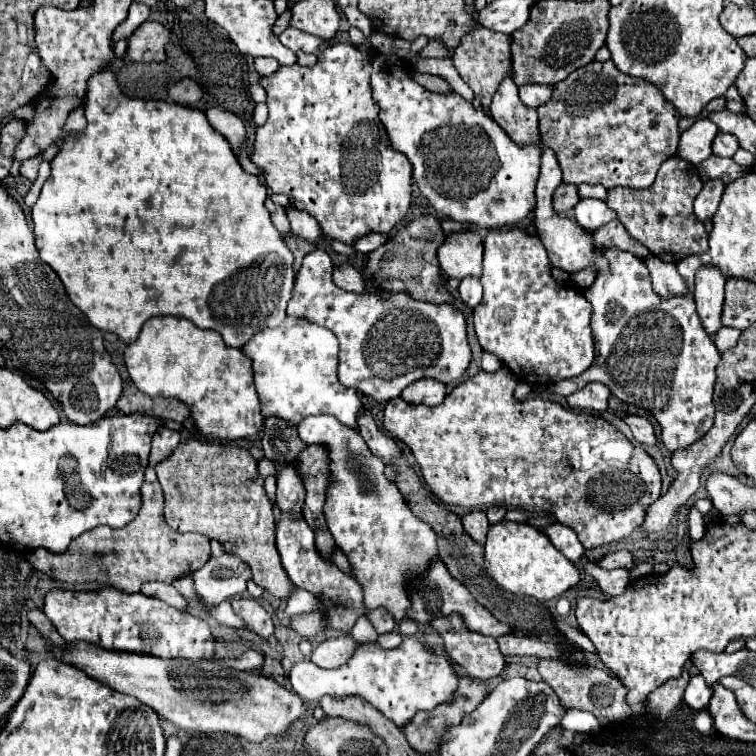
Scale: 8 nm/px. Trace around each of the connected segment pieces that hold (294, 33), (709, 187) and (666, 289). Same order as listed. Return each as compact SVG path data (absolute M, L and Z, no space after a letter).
M288 27L288 29L280 35L280 41L282 41L288 49L292 49L294 53L296 53L296 51L316 53L322 45L326 45L326 41L324 41L324 39L318 39L318 37L314 37L314 35L302 33L302 31L292 29L292 27Z
M710 179L708 183L704 183L704 189L702 193L696 197L694 201L694 213L700 221L708 221L712 219L714 211L718 209L720 205L720 199L722 199L722 193L724 193L724 183L720 179Z
M644 259L648 271L650 271L650 279L652 279L652 287L658 295L662 295L664 299L670 295L678 295L678 293L686 293L686 283L684 279L678 275L676 265L674 263L662 263L660 259Z

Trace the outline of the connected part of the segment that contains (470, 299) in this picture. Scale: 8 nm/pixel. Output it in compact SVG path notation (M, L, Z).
M464 277L460 281L460 287L458 287L458 293L462 297L462 301L468 305L468 307L476 307L482 299L482 285L480 285L480 279L478 277Z

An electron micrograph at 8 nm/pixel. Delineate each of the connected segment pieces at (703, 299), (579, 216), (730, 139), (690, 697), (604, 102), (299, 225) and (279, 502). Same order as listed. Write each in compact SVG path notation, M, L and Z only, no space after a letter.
M702 267L696 279L694 299L696 299L696 311L700 315L702 327L708 335L716 335L722 329L722 305L724 305L724 279L714 271L712 267Z
M582 199L574 207L574 217L578 225L588 231L596 231L598 227L616 219L614 211L610 211L610 207L600 199Z
M718 133L714 143L712 143L712 153L718 157L732 157L738 151L738 139L734 139L734 135L726 135L726 133Z
M692 675L690 683L688 683L686 691L684 691L684 703L692 711L704 711L708 701L710 701L710 687L702 679L702 675Z
M592 61L586 67L572 71L564 81L552 87L552 99L540 105L536 111L540 139L556 153L562 171L562 183L600 183L606 189L620 185L630 189L646 189L650 183L654 183L660 165L676 155L680 137L678 109L674 109L674 105L664 99L654 83L618 71L612 61Z
M288 205L286 207L286 213L288 213L288 219L290 219L290 227L292 227L292 233L302 237L302 239L320 239L322 235L322 229L318 227L316 219L308 217L306 213L298 211L296 207Z
M286 465L278 473L278 491L276 491L276 507L282 513L300 515L304 505L304 487L298 479L298 473L292 465Z

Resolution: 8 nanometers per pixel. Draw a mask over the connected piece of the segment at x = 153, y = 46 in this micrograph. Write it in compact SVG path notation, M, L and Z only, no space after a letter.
M156 21L142 23L128 39L128 59L130 61L166 61L164 47L170 41L170 31Z

